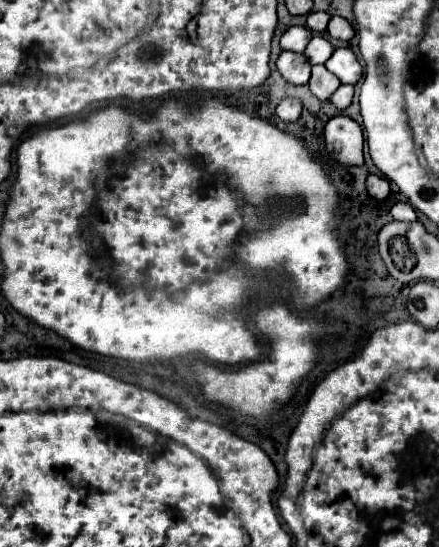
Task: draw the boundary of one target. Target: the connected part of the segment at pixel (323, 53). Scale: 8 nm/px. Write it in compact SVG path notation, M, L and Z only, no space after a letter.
M313 35L313 39L309 41L307 49L305 49L305 57L307 61L311 61L311 65L317 65L317 63L325 63L331 55L333 55L335 47L321 35Z

